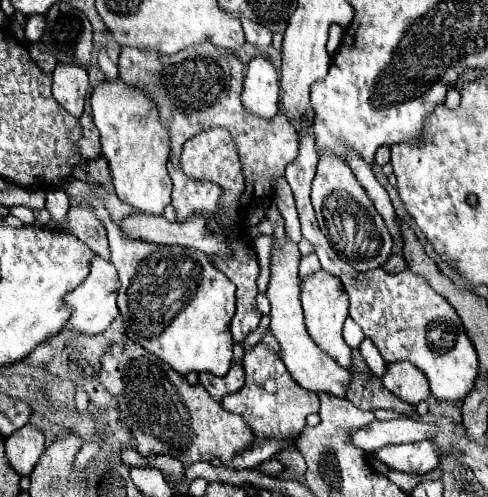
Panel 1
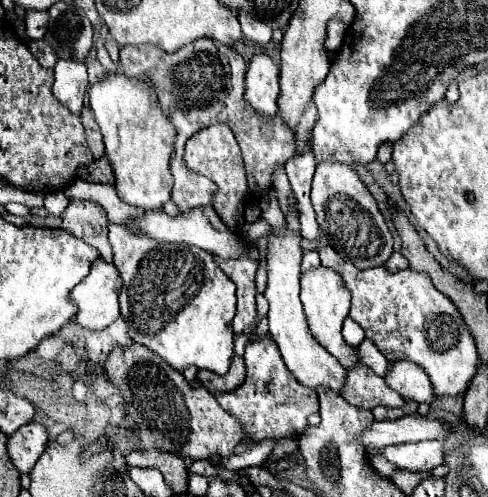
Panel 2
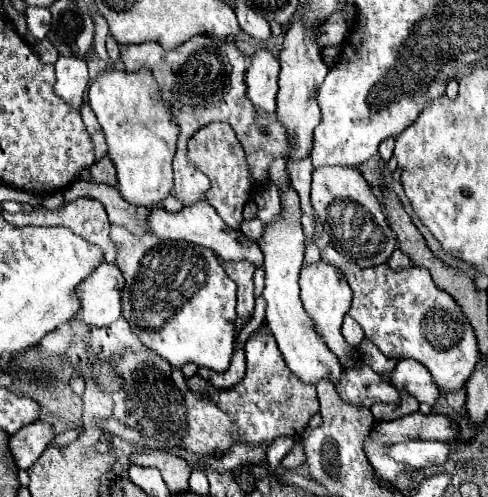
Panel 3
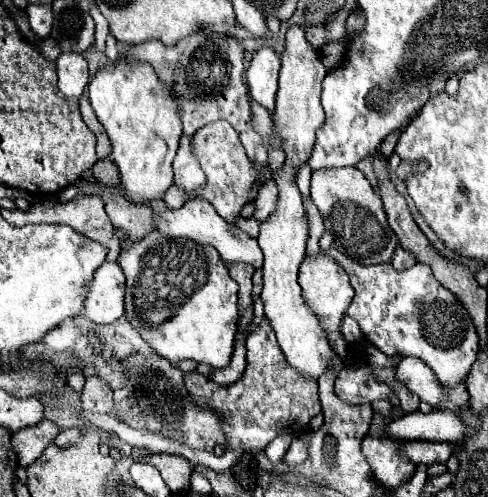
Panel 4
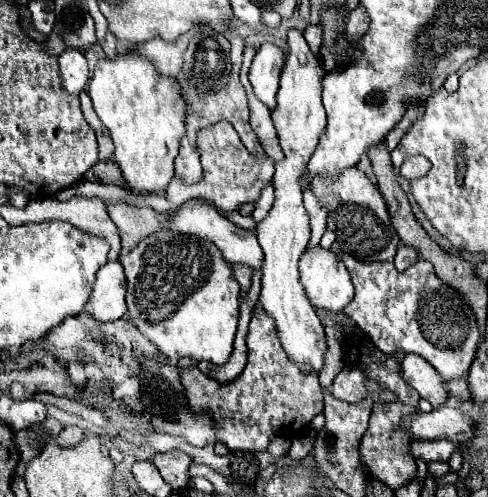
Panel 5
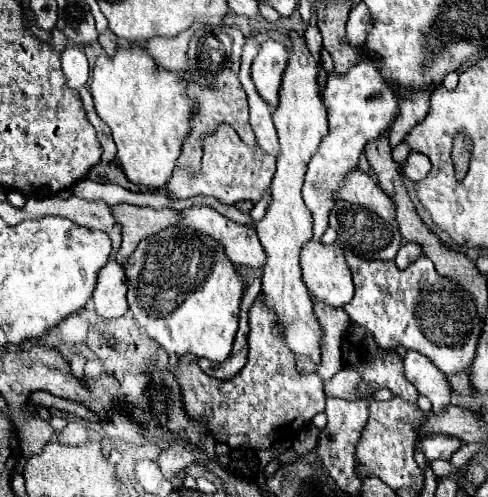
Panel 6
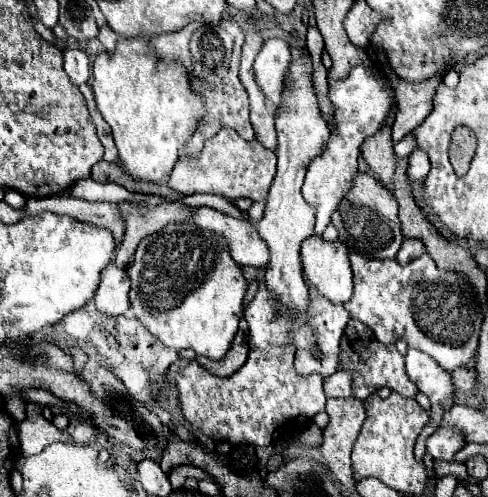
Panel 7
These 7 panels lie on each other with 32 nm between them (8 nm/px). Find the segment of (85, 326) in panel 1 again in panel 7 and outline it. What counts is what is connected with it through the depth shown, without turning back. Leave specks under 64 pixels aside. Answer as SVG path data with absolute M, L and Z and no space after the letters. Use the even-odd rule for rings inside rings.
M114 262L104 268L100 276L100 286L94 294L94 306L100 314L106 316L122 316L128 308L128 290L130 290L130 280L122 268L118 268Z

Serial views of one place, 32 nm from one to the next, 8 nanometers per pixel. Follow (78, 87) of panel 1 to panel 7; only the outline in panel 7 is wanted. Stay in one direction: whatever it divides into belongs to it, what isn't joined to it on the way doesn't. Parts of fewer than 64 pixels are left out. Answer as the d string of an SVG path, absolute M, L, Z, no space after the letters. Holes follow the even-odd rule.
M66 48L64 50L64 72L68 74L74 86L82 86L88 82L90 62L84 50L80 48Z

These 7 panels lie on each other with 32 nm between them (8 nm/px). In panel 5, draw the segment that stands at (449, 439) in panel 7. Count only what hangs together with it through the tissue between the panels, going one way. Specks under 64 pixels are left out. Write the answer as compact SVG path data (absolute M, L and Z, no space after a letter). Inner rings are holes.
M414 440L410 444L410 454L414 460L422 458L424 462L448 462L452 452L458 448L456 442L450 440Z

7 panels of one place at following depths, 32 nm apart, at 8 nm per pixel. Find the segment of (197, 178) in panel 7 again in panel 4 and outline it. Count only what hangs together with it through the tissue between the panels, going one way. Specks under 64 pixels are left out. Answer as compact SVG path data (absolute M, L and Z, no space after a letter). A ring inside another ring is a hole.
M214 122L198 130L192 138L192 152L208 178L208 184L200 190L200 196L208 200L228 224L234 226L234 220L240 216L242 206L254 200L258 188L270 178L270 168L264 168L262 174L256 174L256 168L250 164L246 150L236 136L236 130L228 122ZM172 186L170 192L164 196L164 202L168 204L170 210L178 210L178 208L182 208L182 204L184 204L184 196L182 196L182 192L180 192L176 186Z

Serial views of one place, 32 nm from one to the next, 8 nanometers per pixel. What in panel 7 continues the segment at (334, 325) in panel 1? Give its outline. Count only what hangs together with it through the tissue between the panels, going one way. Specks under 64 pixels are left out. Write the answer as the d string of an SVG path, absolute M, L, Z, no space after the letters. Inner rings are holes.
M310 236L302 244L302 268L306 284L312 286L320 296L328 298L332 304L346 304L352 298L352 270L348 262L348 248L342 242L324 242L318 236Z

